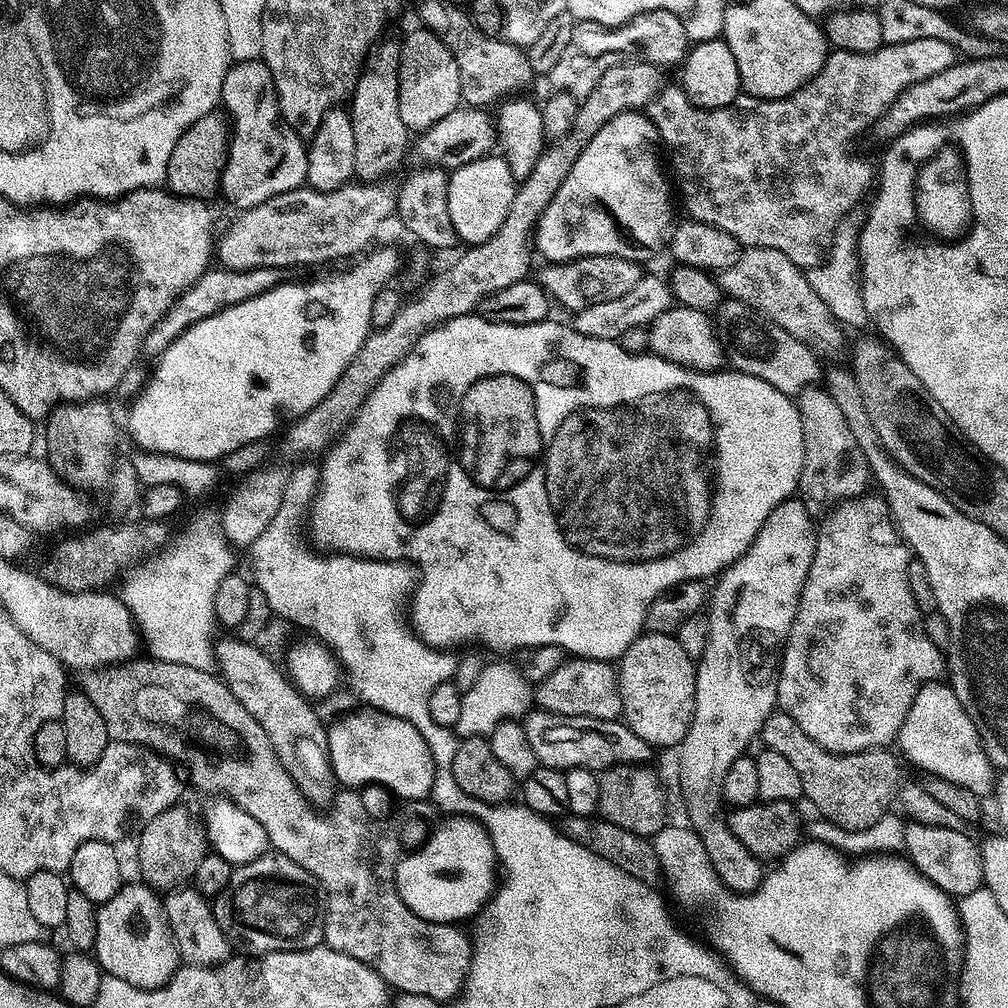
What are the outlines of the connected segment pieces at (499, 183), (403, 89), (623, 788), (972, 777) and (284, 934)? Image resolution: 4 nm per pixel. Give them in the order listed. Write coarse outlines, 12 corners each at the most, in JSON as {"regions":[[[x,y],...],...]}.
{"regions":[[[500,154],[448,177],[450,222],[468,246],[506,222],[517,187]],[[427,30],[400,44],[409,133],[461,107],[458,62]],[[616,764],[600,776],[605,820],[639,836],[665,827],[654,769]],[[944,682],[918,690],[898,748],[981,798],[997,769]],[[265,854],[233,867],[211,905],[249,953],[324,944],[314,874]]]}

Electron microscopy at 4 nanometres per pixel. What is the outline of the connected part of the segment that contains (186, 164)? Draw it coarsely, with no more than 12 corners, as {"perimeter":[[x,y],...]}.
{"perimeter":[[191,124],[168,163],[167,191],[205,202],[220,192],[230,124]]}

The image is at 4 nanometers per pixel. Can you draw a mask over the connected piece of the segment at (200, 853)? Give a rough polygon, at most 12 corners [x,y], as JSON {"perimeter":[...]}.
{"perimeter":[[181,806],[139,829],[139,879],[176,890],[210,845]]}

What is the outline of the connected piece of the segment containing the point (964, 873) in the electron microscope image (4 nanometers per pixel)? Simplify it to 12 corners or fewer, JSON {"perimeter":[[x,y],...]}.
{"perimeter":[[909,823],[907,859],[946,895],[984,884],[967,831]]}

